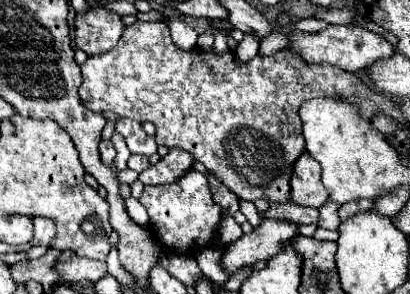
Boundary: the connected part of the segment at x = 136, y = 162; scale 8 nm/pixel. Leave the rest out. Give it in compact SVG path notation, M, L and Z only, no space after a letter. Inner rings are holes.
M132 154L132 156L130 156L130 160L128 160L128 168L130 168L130 170L136 170L136 172L142 172L142 170L146 170L148 166L150 166L150 162L148 162L148 156Z

